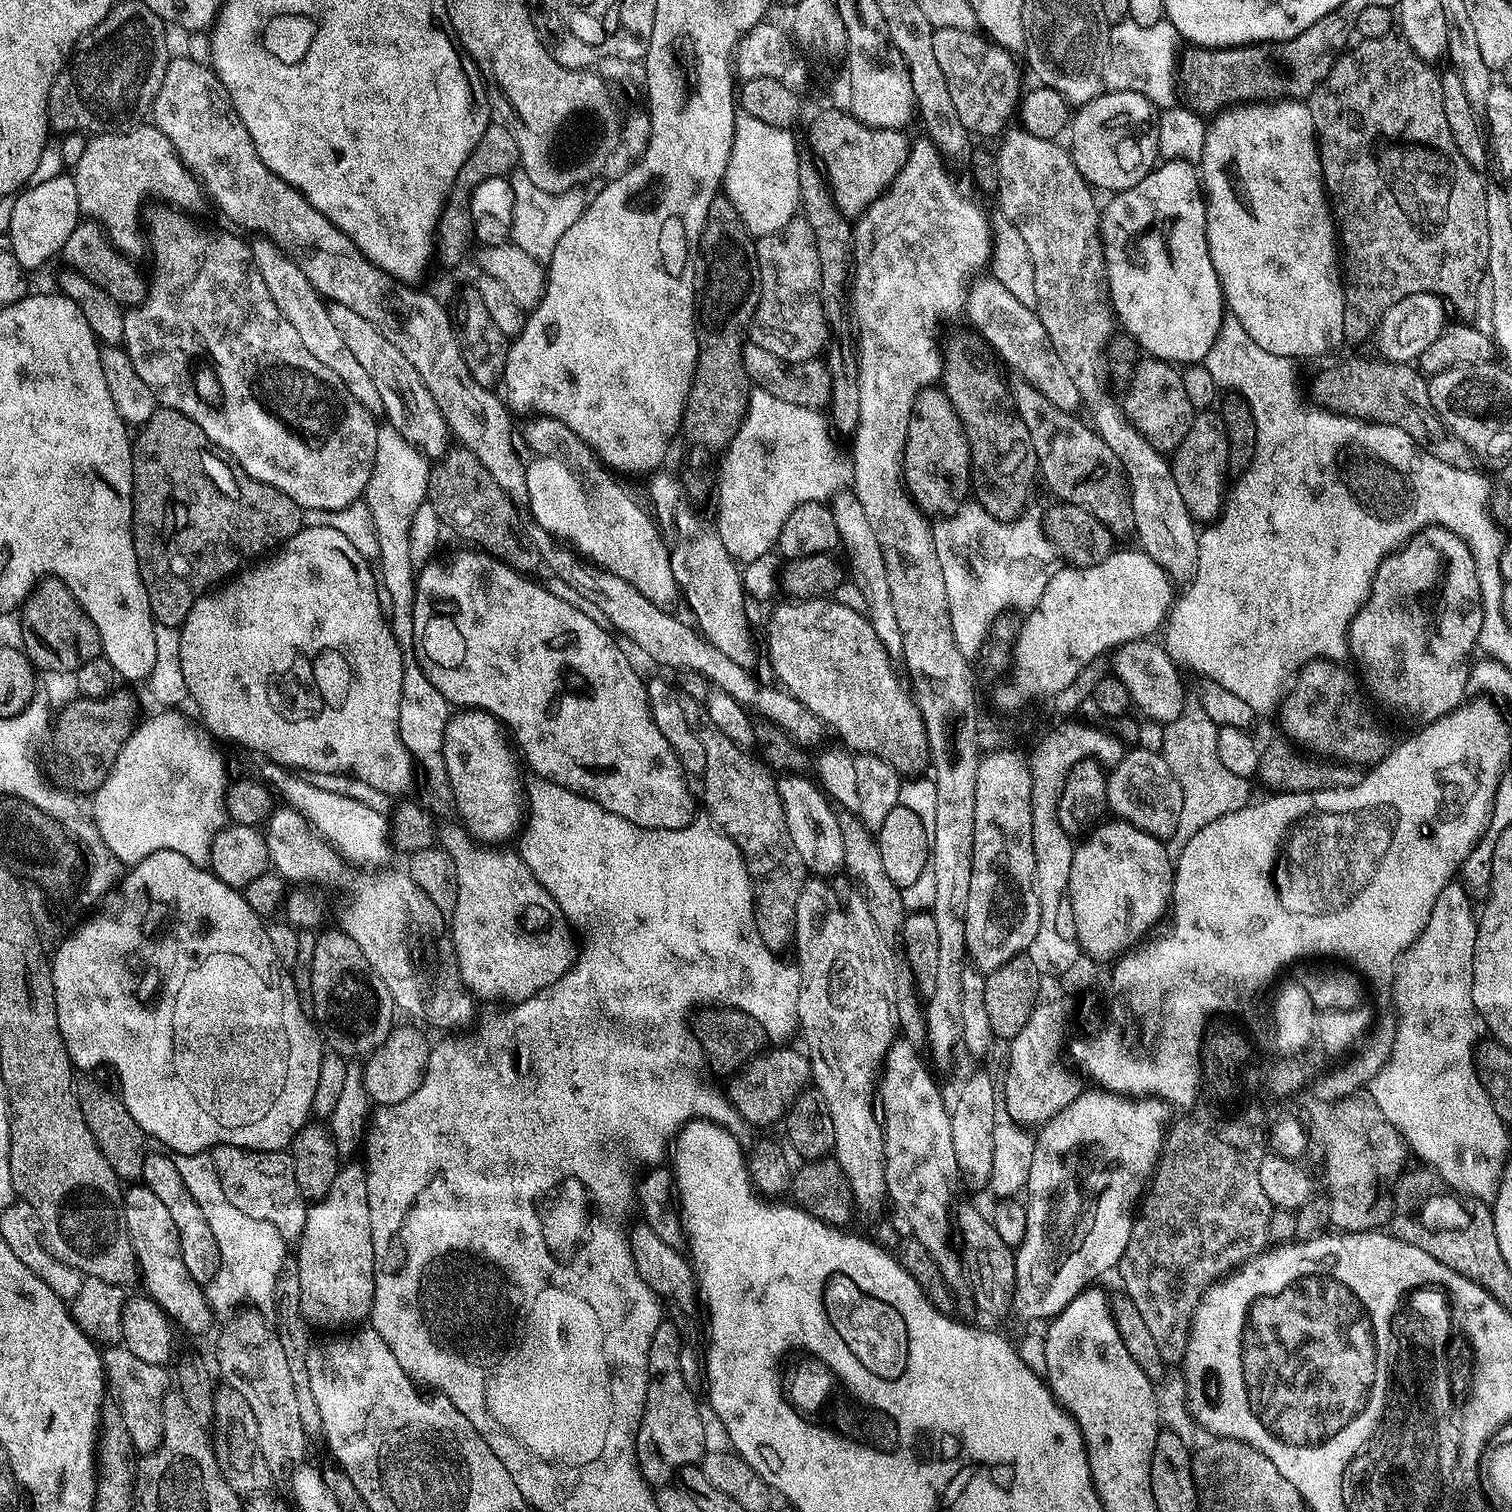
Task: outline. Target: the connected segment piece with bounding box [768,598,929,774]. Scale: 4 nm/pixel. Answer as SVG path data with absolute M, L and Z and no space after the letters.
M821 598L818 600L796 600L788 602L792 604L780 604L772 612L772 617L768 620L768 660L772 663L772 672L777 676L779 683L785 692L789 692L794 698L798 698L798 702L802 702L802 706L806 706L806 710L810 710L819 720L823 720L829 729L832 728L853 748L853 753L869 752L878 758L882 758L886 762L890 762L890 766L894 766L896 771L901 774L920 774L925 771L926 765L929 763L928 758L928 739L926 738L926 730L924 723L920 717L920 710L916 705L913 695L907 687L900 685L900 680L896 677L897 671L894 669L887 658L887 652L882 646L882 642L878 640L877 634L874 632L874 626L869 622L867 615L863 611L855 612L848 604L839 604L836 598Z

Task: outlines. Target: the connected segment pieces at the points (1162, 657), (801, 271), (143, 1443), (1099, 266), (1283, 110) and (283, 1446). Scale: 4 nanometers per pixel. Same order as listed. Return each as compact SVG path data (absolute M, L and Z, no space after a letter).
M1145 638L1115 649L1114 675L1126 686L1135 711L1140 711L1141 717L1156 720L1159 724L1165 725L1171 720L1176 720L1186 710L1184 680L1180 677L1181 669L1177 661L1173 660L1159 643L1151 644L1152 642L1151 639Z
M797 214L790 222L786 222L786 226L782 226L782 230L759 237L756 240L756 257L760 275L760 297L750 329L751 343L762 346L762 350L770 350L770 354L778 354L778 358L789 360L792 364L817 359L830 337L822 318L822 302L818 294L822 278L822 266L818 266L818 246L814 242L814 230L810 230L804 215Z
M108 1346L103 1349L104 1379L107 1391L116 1399L118 1419L124 1423L126 1434L130 1434L130 1442L137 1453L155 1452L164 1442L162 1426L162 1398L170 1388L169 1369L162 1364L142 1362L142 1358L134 1358L130 1350L123 1346Z
M1009 126L999 137L1000 148L995 149L1000 175L1000 208L1004 211L1003 219L1022 234L1022 242L1026 242L1026 250L1030 250L1030 262L1034 262L1034 294L1038 294L1035 313L1042 326L1046 326L1046 334L1050 334L1050 342L1062 362L1063 368L1070 374L1074 386L1078 389L1083 411L1088 411L1087 419L1096 433L1114 450L1114 458L1124 471L1124 479L1128 482L1128 493L1132 496L1134 510L1134 536L1140 539L1139 547L1158 566L1167 570L1173 581L1187 581L1196 571L1198 558L1198 528L1192 515L1186 510L1186 502L1182 502L1182 494L1178 494L1178 486L1174 483L1172 465L1165 453L1154 450L1146 438L1134 427L1123 403L1112 397L1110 387L1109 366L1106 363L1106 349L1112 337L1118 331L1116 312L1112 309L1112 294L1108 288L1108 262L1104 257L1104 242L1100 236L1101 209L1096 208L1093 189L1078 174L1078 166L1074 166L1071 151L1063 148L1063 143L1046 138L1034 138L1022 127Z
M1253 102L1243 106L1233 106L1217 115L1207 125L1206 150L1198 171L1202 177L1202 191L1206 197L1206 242L1210 250L1210 262L1218 274L1220 288L1224 291L1227 311L1246 330L1262 350L1270 350L1275 356L1324 356L1345 343L1342 330L1342 310L1344 309L1344 286L1342 272L1338 267L1338 233L1332 219L1328 194L1324 190L1324 175L1320 165L1320 149L1316 147L1314 118L1304 102Z
M237 1315L224 1328L220 1341L216 1344L216 1360L220 1363L220 1372L224 1375L223 1383L227 1387L238 1390L242 1398L246 1398L250 1410L254 1410L254 1419L258 1421L258 1446L262 1450L262 1458L266 1458L266 1466L270 1466L273 1481L291 1481L297 1469L305 1463L304 1451L308 1448L309 1437L302 1426L302 1418L298 1414L298 1397L294 1395L294 1378L290 1378L290 1366L286 1363L286 1350L282 1350L282 1342L275 1331L264 1326L256 1316Z

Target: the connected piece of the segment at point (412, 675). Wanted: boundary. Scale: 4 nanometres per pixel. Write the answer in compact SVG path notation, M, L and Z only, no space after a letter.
M390 426L378 427L378 450L374 450L374 470L370 474L370 482L366 486L362 500L368 504L370 514L373 515L374 530L377 532L378 550L378 580L384 583L390 596L393 599L393 614L390 619L392 632L396 636L398 646L404 655L404 673L402 674L402 702L400 703L400 717L398 726L400 727L400 737L406 750L412 756L415 767L424 775L424 784L428 787L428 792L436 796L448 783L446 766L444 765L444 731L450 719L450 705L444 695L438 691L426 678L426 674L420 669L420 661L416 659L414 650L414 618L412 617L412 607L416 597L417 571L410 562L410 525L414 522L414 514L418 506L422 506L428 500L428 482L430 479L430 461L428 457L421 454L398 430Z

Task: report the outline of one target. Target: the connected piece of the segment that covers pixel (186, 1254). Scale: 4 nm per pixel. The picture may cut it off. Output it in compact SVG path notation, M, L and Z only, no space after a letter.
M149 1151L145 1155L140 1180L143 1187L154 1190L154 1194L166 1205L166 1210L178 1232L182 1262L186 1264L190 1278L196 1284L207 1286L220 1264L214 1234L210 1234L210 1226L207 1225L198 1202L194 1202L194 1198L190 1198L190 1190L186 1190L186 1182L182 1182L182 1177L178 1174L178 1166L174 1166L171 1155L160 1152Z

